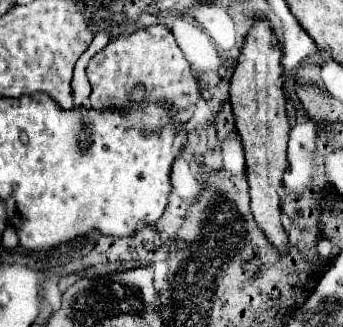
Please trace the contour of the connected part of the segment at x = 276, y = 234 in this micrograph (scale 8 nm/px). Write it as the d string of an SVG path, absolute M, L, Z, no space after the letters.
M255 19L253 27L247 31L245 35L245 43L231 79L231 105L233 105L233 113L235 113L235 127L237 133L241 137L243 149L245 149L245 175L247 175L247 183L249 183L249 195L251 195L251 211L253 217L257 221L257 225L263 229L263 233L267 235L267 239L281 251L285 253L287 249L287 235L285 229L281 225L281 199L279 199L279 185L283 179L283 173L287 169L287 141L289 141L289 123L287 123L287 109L285 109L285 93L283 93L283 81L281 81L281 49L279 49L279 41L271 29L271 21L269 19Z

